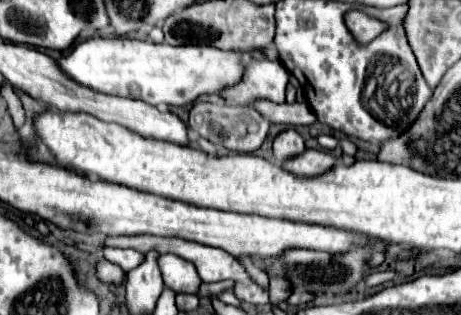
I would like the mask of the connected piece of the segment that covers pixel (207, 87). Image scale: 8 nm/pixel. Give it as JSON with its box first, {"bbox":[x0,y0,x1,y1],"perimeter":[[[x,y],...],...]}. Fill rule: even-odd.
{"bbox":[58,38,242,106],"perimeter":[[[90,38],[74,46],[74,50],[58,60],[60,70],[72,78],[76,84],[86,86],[90,90],[110,94],[110,96],[122,96],[122,98],[134,98],[144,100],[148,104],[172,104],[172,106],[184,106],[192,104],[200,94],[210,94],[216,90],[222,90],[228,84],[234,84],[242,76],[242,54],[238,52],[224,52],[214,46],[170,46],[166,42],[154,44],[148,40],[136,40],[136,38]]]}

